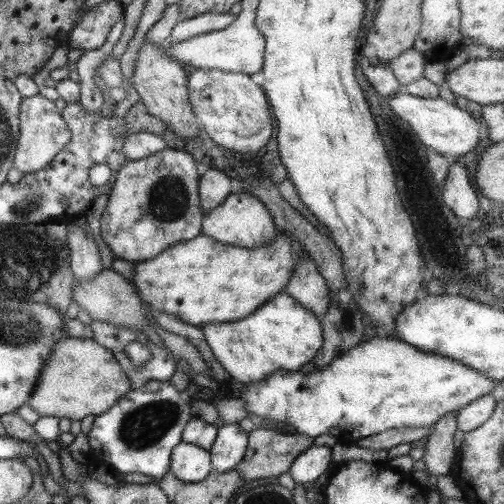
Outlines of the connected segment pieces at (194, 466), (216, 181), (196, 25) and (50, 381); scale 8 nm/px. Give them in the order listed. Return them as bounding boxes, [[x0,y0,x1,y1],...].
[[170,441,212,483],[198,169,235,214],[170,12,236,42],[28,337,130,420]]

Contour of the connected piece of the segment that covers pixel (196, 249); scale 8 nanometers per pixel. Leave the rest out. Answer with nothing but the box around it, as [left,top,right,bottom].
[132,233,303,327]

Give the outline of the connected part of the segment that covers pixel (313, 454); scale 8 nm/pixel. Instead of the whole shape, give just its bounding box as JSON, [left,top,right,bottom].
[289,445,333,485]

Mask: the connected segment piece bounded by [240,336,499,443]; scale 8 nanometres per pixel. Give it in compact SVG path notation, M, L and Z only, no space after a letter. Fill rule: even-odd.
M378 336L360 342L343 356L331 361L326 368L314 370L308 375L301 371L277 371L262 382L244 384L246 389L242 390L240 398L245 401L248 414L290 424L296 428L296 432L312 438L320 434L332 434L341 442L354 443L388 429L432 427L448 412L459 411L476 398L491 394L498 383L452 358L434 352L421 352L402 339Z

